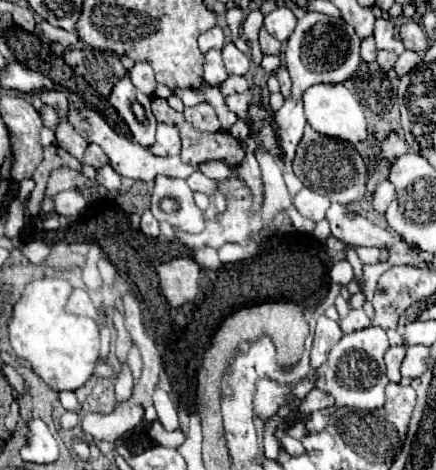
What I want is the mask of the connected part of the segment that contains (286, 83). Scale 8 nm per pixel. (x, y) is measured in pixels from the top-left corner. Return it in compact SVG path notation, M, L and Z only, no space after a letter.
M280 67L280 69L276 71L276 79L279 81L282 95L284 95L284 98L288 97L288 91L291 91L292 82L289 72L286 71L286 67Z

